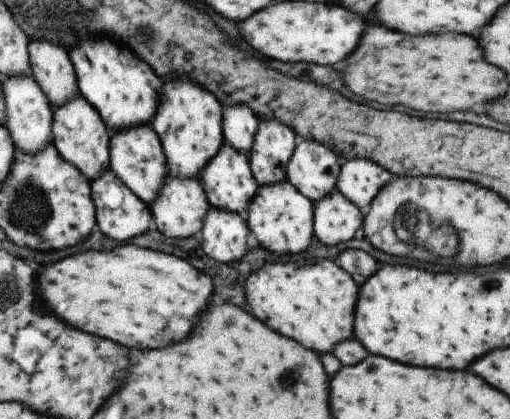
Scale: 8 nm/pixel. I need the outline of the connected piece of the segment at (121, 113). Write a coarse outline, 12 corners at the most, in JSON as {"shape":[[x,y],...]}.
{"shape":[[108,40],[69,57],[112,133],[151,122],[164,81]]}

